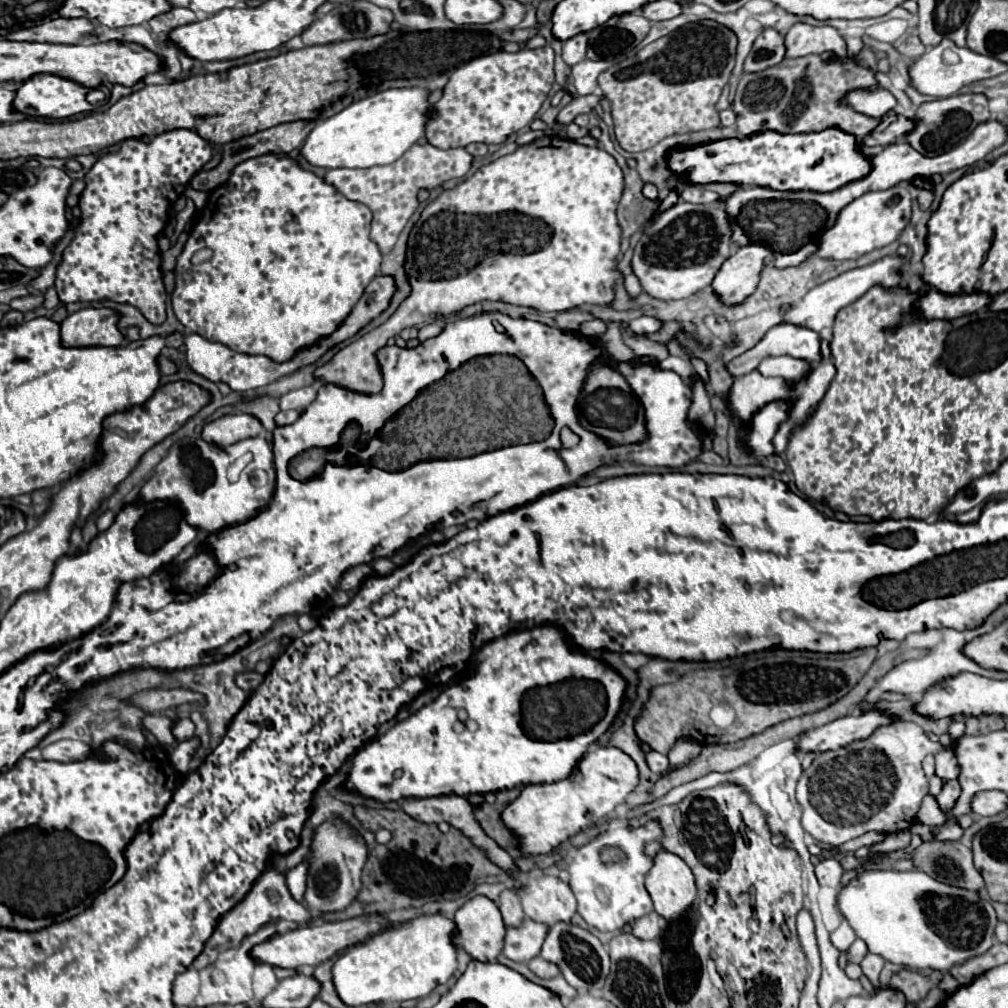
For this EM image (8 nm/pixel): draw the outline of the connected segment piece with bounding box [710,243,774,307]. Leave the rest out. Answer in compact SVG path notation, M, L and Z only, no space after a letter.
M746 245L736 249L716 273L710 289L726 307L740 305L748 299L760 281L760 271L772 261L772 251L762 245Z

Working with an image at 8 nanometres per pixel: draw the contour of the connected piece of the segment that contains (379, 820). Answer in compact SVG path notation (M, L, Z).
M356 807L354 815L358 821L370 829L388 829L392 839L386 845L378 845L368 855L362 875L362 891L356 901L338 913L328 913L326 921L346 921L358 915L388 913L404 907L420 907L428 901L444 901L464 897L474 889L474 885L484 881L506 881L506 873L490 863L460 831L450 829L442 833L438 825L426 825L410 819L404 811L390 809L366 809Z

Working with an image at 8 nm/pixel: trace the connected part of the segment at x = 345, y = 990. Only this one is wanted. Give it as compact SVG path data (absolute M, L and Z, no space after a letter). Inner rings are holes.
M442 913L398 923L368 937L364 943L352 945L332 967L334 987L346 1005L424 999L434 987L446 983L458 969L458 947L452 941L454 935L456 923Z

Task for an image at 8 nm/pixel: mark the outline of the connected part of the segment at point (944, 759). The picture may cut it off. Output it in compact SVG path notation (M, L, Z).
M942 749L936 755L936 775L940 779L956 779L958 777L958 761L956 761L954 751Z

